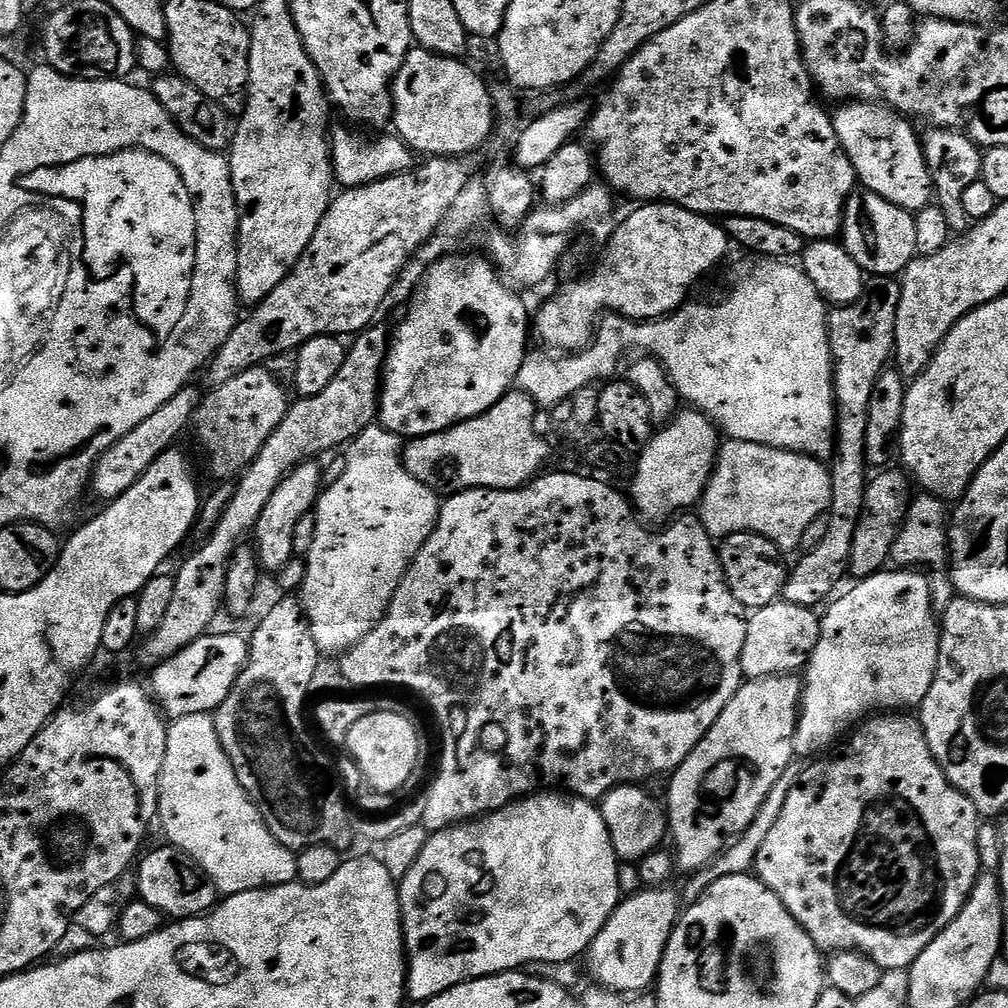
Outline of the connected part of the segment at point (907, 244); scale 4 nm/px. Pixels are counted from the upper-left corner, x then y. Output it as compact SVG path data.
M867 190L853 192L844 207L840 242L858 266L870 276L901 275L918 254L915 241L915 215L888 203L878 194Z

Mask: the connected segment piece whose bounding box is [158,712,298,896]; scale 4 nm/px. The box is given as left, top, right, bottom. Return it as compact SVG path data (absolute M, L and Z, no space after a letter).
M207 712L190 714L189 716L177 716L168 724L166 758L162 762L162 774L160 775L160 811L158 813L158 824L164 827L164 832L168 835L167 843L171 847L180 848L190 858L194 858L197 866L202 870L206 870L206 874L214 882L217 893L224 896L242 894L250 890L258 890L259 888L277 888L279 884L291 884L296 880L296 871L298 870L298 862L296 861L297 853L293 849L282 846L282 842L278 842L278 838L274 838L274 834L266 826L263 814L260 813L259 808L256 807L256 803L248 797L246 790L238 782L238 774L234 774L234 766L230 762L230 758L218 738L215 719Z

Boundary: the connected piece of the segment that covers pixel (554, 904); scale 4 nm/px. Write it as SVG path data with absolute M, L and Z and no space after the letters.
M540 790L533 795L514 800L506 807L487 813L471 822L431 833L417 860L398 884L400 917L404 920L404 946L408 958L407 999L417 1000L417 1002L432 1000L438 994L464 984L467 980L496 976L499 972L515 972L528 966L524 964L564 964L567 960L574 959L575 956L583 957L594 942L594 938L598 938L598 934L622 902L619 868L618 857L612 845L604 815L600 813L599 807L591 800L565 794L560 790Z

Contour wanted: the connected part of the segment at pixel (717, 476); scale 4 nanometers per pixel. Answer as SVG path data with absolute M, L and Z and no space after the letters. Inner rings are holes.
M732 446L736 448L721 447L717 457L716 466L712 469L712 476L708 480L708 485L704 491L704 497L698 505L698 519L704 525L709 536L713 538L723 538L730 534L738 534L739 532L753 532L754 534L762 534L762 538L766 538L770 542L774 542L774 546L778 546L780 551L785 554L791 554L797 551L802 542L802 534L806 534L806 526L810 526L810 522L814 522L814 518L825 515L830 506L830 498L832 497L832 474L829 465L823 459L816 459L812 456L805 456L802 453L791 452L788 449L767 448L759 446Z

